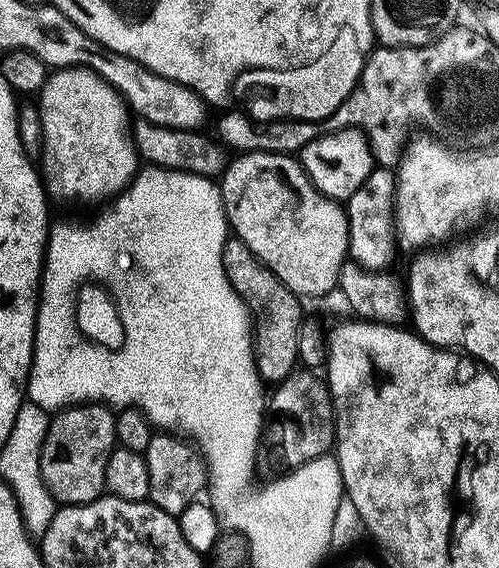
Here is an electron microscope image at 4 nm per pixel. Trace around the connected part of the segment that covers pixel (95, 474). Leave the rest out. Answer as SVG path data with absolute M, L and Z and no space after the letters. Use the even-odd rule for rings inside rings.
M77 404L53 413L40 449L40 471L57 503L81 506L101 497L106 460L116 445L116 416L107 405Z

